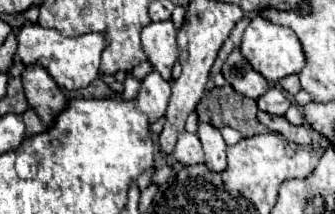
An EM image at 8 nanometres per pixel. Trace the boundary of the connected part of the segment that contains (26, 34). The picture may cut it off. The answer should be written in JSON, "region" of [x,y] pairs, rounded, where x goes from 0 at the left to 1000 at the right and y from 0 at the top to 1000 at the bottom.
{"region":[[[113,107],[78,117],[54,154],[54,238],[48,285],[72,304],[125,304],[149,360],[173,388],[179,416],[245,416],[263,407],[299,350],[304,238],[322,220],[322,182],[310,154],[257,154],[239,173],[191,173],[161,136],[125,126]]]}

